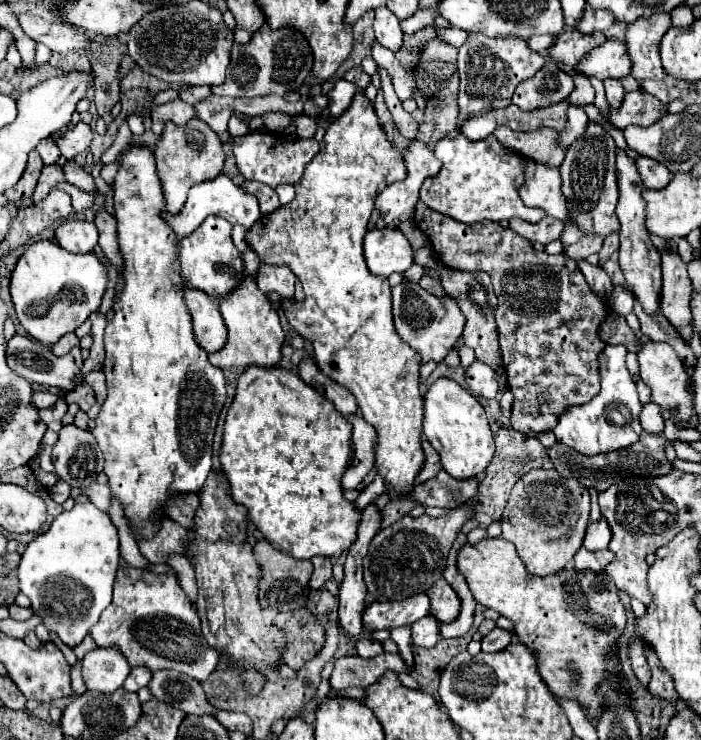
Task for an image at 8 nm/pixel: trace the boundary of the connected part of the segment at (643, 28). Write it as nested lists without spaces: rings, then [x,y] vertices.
[[[651,14],[649,18],[637,18],[627,26],[625,42],[629,46],[629,56],[633,58],[635,80],[661,80],[665,78],[665,68],[659,58],[659,42],[663,34],[671,28],[669,14]]]

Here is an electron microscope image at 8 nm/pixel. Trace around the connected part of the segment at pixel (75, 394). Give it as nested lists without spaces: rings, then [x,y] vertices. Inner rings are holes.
[[[81,382],[79,386],[75,386],[75,390],[71,390],[69,394],[65,394],[65,400],[67,400],[69,404],[71,404],[71,402],[79,404],[79,408],[81,408],[83,412],[87,412],[87,410],[95,404],[95,392],[91,390],[89,384]]]

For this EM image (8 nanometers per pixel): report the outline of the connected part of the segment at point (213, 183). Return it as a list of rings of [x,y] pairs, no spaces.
[[[221,172],[217,178],[205,180],[205,182],[201,182],[201,184],[197,184],[197,186],[191,188],[191,190],[189,190],[189,198],[187,198],[187,202],[185,202],[185,206],[181,208],[179,214],[173,216],[173,214],[169,214],[169,212],[163,212],[163,218],[165,218],[165,222],[171,226],[171,230],[173,230],[179,238],[183,238],[183,236],[191,234],[197,226],[201,226],[201,222],[203,222],[207,216],[211,216],[211,214],[231,218],[231,220],[235,220],[235,224],[241,224],[243,228],[253,226],[253,222],[261,216],[257,198],[251,196],[251,194],[247,194],[243,188],[235,186],[235,184],[231,182],[231,178]]]

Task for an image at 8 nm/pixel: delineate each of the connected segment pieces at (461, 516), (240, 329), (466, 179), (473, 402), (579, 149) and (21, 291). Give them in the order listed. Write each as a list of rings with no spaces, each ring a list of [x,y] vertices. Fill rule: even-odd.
[[[461,506],[449,510],[449,514],[441,518],[431,518],[427,514],[419,518],[403,516],[395,524],[379,530],[369,544],[367,556],[363,558],[363,576],[367,592],[377,602],[391,602],[409,598],[419,592],[427,592],[433,586],[433,582],[441,578],[453,540],[467,520],[479,520],[479,524],[483,526],[489,526],[493,522],[491,516],[487,514],[477,516],[469,508]]]
[[[253,276],[241,280],[241,286],[221,300],[221,316],[227,326],[227,342],[219,352],[209,354],[209,362],[219,368],[239,368],[239,366],[277,366],[281,360],[281,346],[285,342],[285,332],[277,310],[259,290]]]
[[[457,134],[455,138],[439,140],[433,152],[443,162],[443,166],[439,174],[425,180],[421,188],[421,202],[431,210],[465,224],[475,224],[483,220],[499,222],[513,216],[527,222],[539,222],[545,216],[541,208],[527,208],[521,202],[517,188],[523,182],[523,162],[517,154],[507,152],[495,136],[471,142],[463,134]]]
[[[439,378],[425,394],[423,434],[437,450],[443,470],[459,480],[481,478],[495,452],[493,434],[489,430],[483,406],[475,396],[471,396],[467,390],[463,390],[457,382],[449,378]]]
[[[589,122],[587,132],[577,138],[567,148],[565,160],[561,164],[563,194],[569,202],[569,222],[577,224],[583,232],[595,232],[601,238],[619,232],[619,222],[615,216],[617,206],[617,174],[615,174],[615,142],[609,132],[597,124]]]
[[[43,240],[31,244],[11,276],[11,298],[21,326],[41,344],[53,346],[63,334],[75,332],[101,306],[107,290],[107,268],[95,254],[73,254]]]

